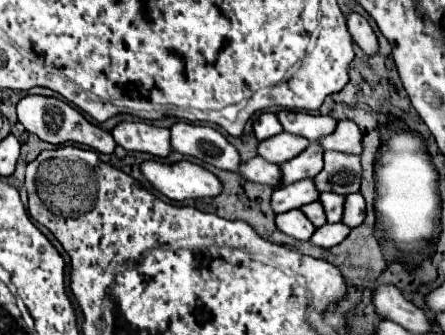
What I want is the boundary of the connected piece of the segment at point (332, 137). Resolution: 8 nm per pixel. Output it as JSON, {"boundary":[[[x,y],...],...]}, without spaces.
{"boundary":[[[339,121],[335,131],[321,137],[317,143],[323,149],[353,153],[353,155],[361,153],[361,133],[359,133],[359,127],[353,121]]]}

